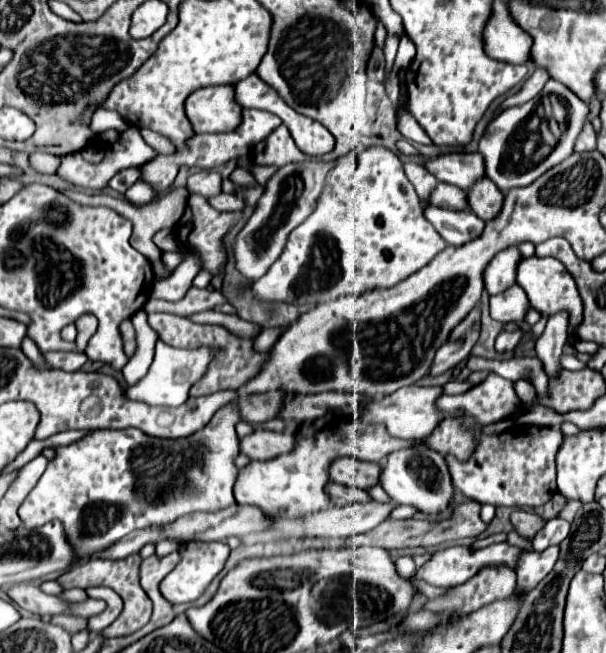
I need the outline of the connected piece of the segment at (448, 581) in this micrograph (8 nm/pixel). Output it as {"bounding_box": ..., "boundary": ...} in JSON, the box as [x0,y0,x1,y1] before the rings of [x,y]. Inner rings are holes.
{"bounding_box":[418,543,516,587],"boundary":[[[494,543],[482,549],[472,549],[468,545],[456,545],[456,547],[448,547],[448,549],[440,549],[436,551],[420,569],[418,569],[418,577],[424,579],[426,583],[434,585],[434,587],[454,587],[460,585],[464,581],[468,581],[470,577],[476,575],[476,571],[480,571],[486,565],[508,565],[515,569],[516,567],[516,547],[510,543]]]}

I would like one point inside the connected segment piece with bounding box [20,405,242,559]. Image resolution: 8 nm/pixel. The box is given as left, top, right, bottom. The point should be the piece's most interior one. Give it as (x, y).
(131, 480)

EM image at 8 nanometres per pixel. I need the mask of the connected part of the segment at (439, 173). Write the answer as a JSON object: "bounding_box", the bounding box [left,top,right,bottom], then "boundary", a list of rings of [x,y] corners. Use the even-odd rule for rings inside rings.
{"bounding_box":[422,153,484,189],"boundary":[[[446,153],[422,163],[438,181],[468,189],[476,179],[484,177],[484,159],[478,153]]]}

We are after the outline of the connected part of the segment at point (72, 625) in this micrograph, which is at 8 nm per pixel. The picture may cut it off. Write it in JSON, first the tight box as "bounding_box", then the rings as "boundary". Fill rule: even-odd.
{"bounding_box":[52,615,86,633],"boundary":[[[52,615],[52,623],[64,627],[70,633],[86,629],[86,619],[84,617],[72,617],[72,615]]]}

